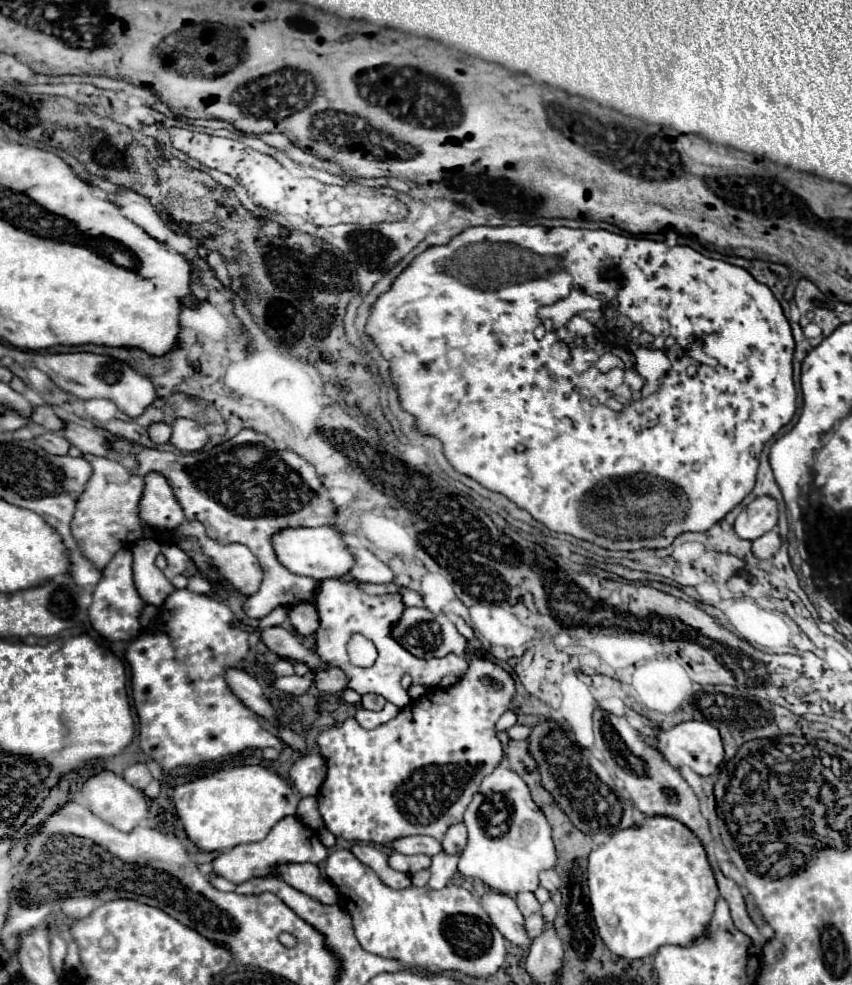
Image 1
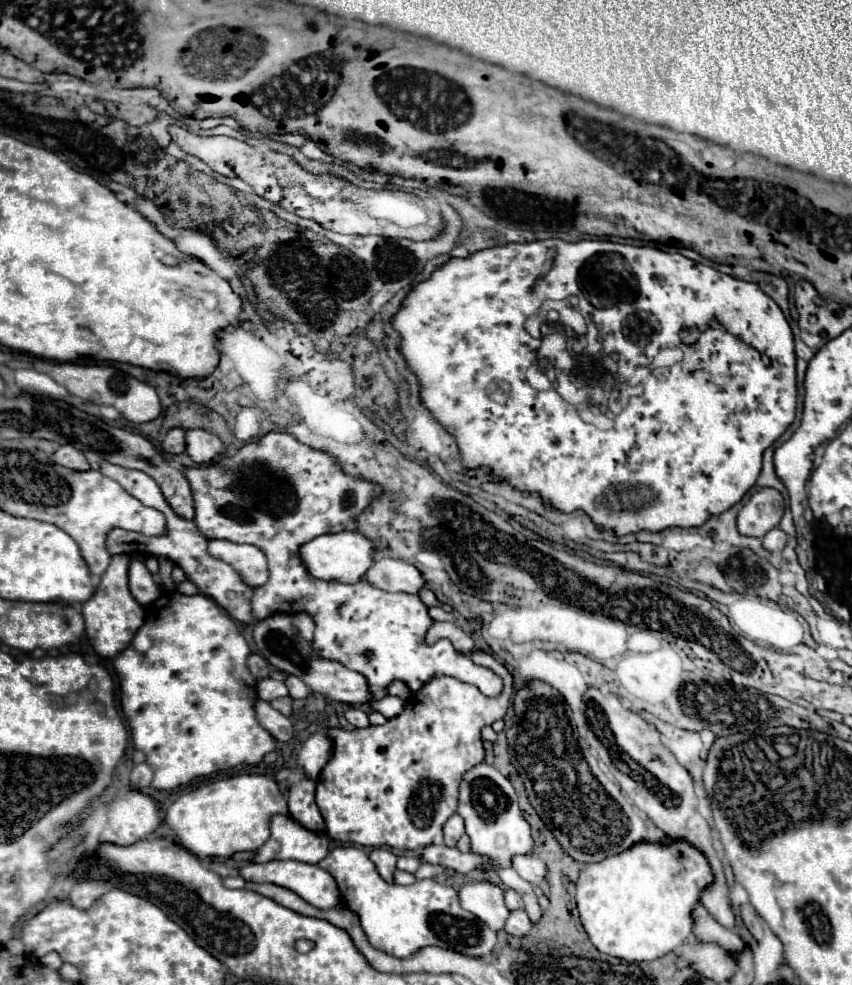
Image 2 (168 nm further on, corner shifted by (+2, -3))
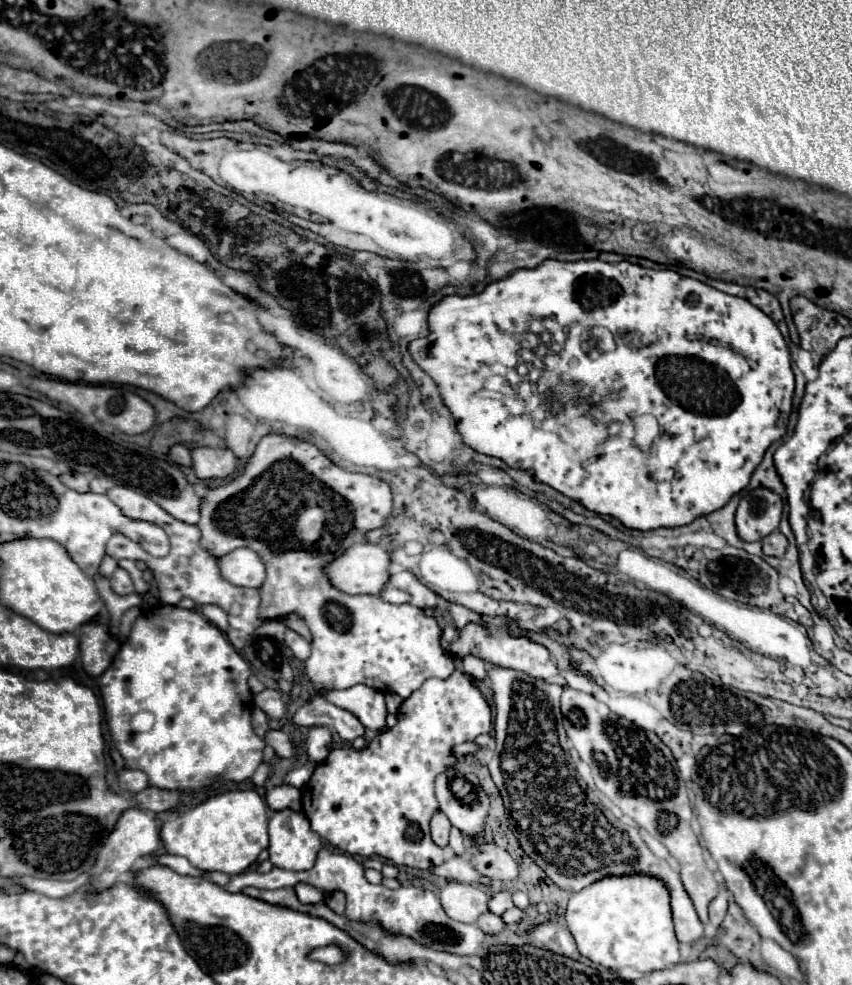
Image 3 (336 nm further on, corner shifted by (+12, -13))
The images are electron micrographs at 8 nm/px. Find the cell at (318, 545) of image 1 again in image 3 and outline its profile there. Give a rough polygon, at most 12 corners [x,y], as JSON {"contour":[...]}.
{"contour":[[378,544],[350,546],[326,574],[346,594],[378,596],[390,554]]}

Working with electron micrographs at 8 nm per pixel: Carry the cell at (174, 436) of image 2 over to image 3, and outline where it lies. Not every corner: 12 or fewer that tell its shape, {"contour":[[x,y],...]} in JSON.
{"contour":[[172,446],[170,458],[178,466],[192,466],[190,448]]}

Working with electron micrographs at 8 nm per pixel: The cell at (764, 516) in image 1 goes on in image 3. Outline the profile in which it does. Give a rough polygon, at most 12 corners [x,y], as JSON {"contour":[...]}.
{"contour":[[770,488],[744,494],[736,510],[746,542],[774,532],[784,502]]}

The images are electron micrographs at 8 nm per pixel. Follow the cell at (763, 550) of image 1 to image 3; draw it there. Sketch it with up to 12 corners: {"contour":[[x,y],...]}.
{"contour":[[780,530],[762,540],[766,556],[784,556],[788,540]]}

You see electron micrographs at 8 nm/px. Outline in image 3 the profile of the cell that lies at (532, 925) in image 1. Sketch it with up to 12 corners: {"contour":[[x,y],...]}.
{"contour":[[490,910],[478,918],[486,934],[498,934],[504,930],[502,918]]}

